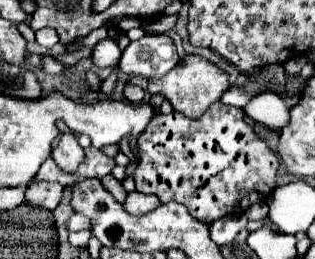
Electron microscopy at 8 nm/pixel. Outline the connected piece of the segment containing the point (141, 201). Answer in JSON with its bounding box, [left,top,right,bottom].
[123,192,159,214]

